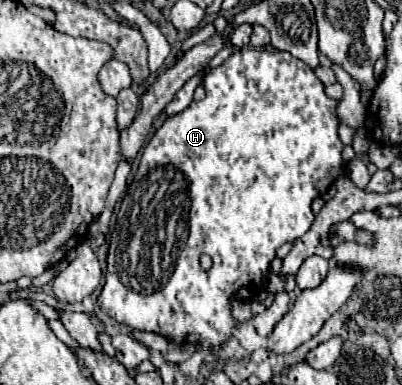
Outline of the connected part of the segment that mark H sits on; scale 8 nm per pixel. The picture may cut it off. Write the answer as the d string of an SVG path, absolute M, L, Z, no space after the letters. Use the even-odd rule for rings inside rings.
M241 48L231 58L227 58L221 66L213 68L205 76L203 86L205 86L207 96L201 102L191 102L183 112L167 118L143 150L139 170L131 186L127 188L127 196L123 198L121 208L117 212L117 224L111 234L109 256L107 256L105 286L97 298L97 304L107 316L111 316L113 320L133 330L155 332L163 338L169 338L169 342L177 342L177 344L191 342L191 344L197 344L199 348L217 350L231 338L231 330L239 324L231 316L231 302L253 300L265 288L265 280L271 270L269 266L277 254L277 248L285 242L295 242L311 228L315 220L309 208L313 198L323 196L325 190L343 174L343 160L341 160L343 144L337 134L337 128L339 128L339 120L335 114L337 102L323 92L323 84L313 74L313 70L305 66L305 62L293 58L289 52L265 50L265 48ZM201 254L211 256L213 266L209 270L201 268L199 264Z

